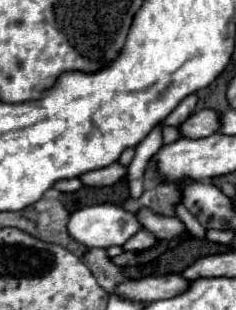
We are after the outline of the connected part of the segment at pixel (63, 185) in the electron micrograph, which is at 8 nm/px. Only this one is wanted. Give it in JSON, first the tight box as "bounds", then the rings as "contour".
{"bounds":[54,177,82,193],"contour":[[[74,177],[74,179],[62,179],[54,187],[58,191],[62,191],[62,193],[72,193],[72,191],[78,191],[82,187],[82,181],[78,177]]]}

